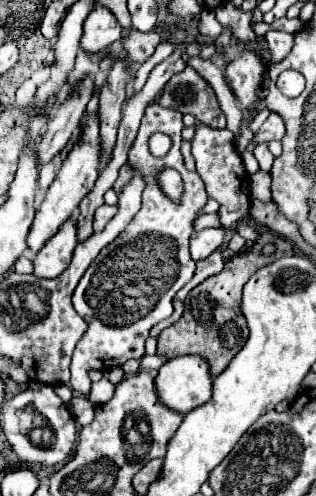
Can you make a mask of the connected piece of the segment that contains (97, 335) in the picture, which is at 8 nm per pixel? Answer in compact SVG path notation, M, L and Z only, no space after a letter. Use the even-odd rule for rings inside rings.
M157 102L147 108L139 134L129 150L129 164L135 166L147 182L143 190L143 206L129 222L129 226L119 234L119 238L115 238L115 242L107 244L99 252L75 288L73 306L89 324L89 330L75 348L69 384L83 396L89 396L91 390L91 370L121 366L127 360L141 358L145 354L145 340L149 330L173 314L175 294L193 278L195 262L189 254L189 236L193 232L193 220L197 218L197 212L207 202L207 194L199 174L189 172L183 166L183 156L179 152L181 130L183 122L179 112L163 108ZM153 132L165 132L173 140L169 154L163 158L155 158L149 152L147 140ZM165 166L177 170L183 178L183 196L179 204L171 202L163 190L159 190L159 184L155 184L157 172ZM127 260L131 260L131 264L145 266L141 278L135 278L127 272Z

